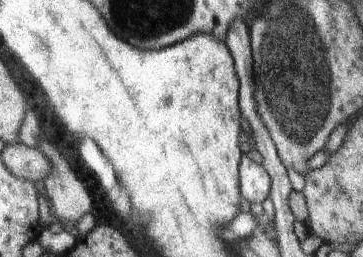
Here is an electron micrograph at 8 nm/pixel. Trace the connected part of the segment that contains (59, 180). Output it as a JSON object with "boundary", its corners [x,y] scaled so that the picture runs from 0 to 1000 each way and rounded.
{"boundary":[[[118,521],[107,529],[102,584],[118,591],[140,630],[140,669],[121,700],[129,739],[127,809],[146,821],[149,852],[176,852],[176,868],[168,864],[174,891],[179,872],[207,879],[226,840],[256,825],[256,786],[223,700],[201,677],[185,623]]]}

